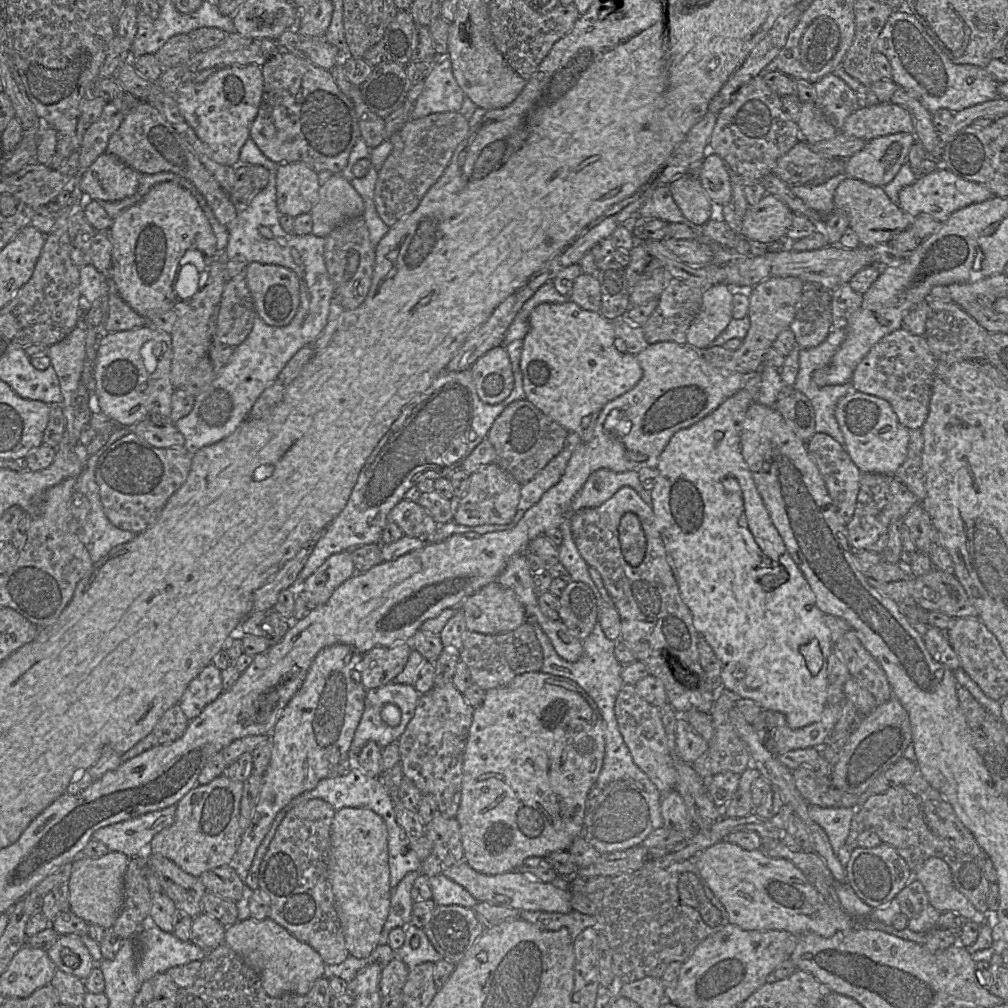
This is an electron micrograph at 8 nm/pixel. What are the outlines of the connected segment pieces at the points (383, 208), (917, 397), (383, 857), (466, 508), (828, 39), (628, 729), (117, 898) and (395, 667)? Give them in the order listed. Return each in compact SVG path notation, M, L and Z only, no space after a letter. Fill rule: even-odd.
M459 112L433 113L419 119L409 119L400 129L404 143L401 153L391 153L378 171L375 185L375 206L382 221L393 226L413 212L428 189L447 167L456 147L470 130L468 120Z
M902 327L883 337L869 351L856 367L851 383L853 390L874 395L888 401L901 424L909 430L921 429L929 414L936 366L937 360L930 350L925 336L914 335L905 327Z
M344 807L335 812L331 824L328 876L334 906L343 932L345 946L355 958L366 958L379 945L379 938L390 908L390 874L387 826L381 816L367 808Z
M496 463L469 475L466 492L454 504L452 520L464 526L511 524L520 500L521 485Z
M817 17L804 31L800 43L800 61L810 71L820 70L837 52L841 40L838 24L830 17Z
M624 684L616 697L614 711L619 731L634 763L648 776L662 795L675 789L677 772L668 749L659 708L645 701L633 684Z
M109 851L99 858L80 855L72 862L68 882L70 910L88 924L111 929L125 900L124 875L129 859L121 852Z
M406 641L390 647L375 647L363 654L352 671L352 679L360 682L366 690L394 682L403 670L411 650L410 642Z

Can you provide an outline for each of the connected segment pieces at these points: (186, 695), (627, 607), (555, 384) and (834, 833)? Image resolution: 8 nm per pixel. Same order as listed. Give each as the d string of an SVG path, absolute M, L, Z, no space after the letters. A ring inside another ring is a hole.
M209 663L188 684L178 705L190 721L196 718L223 691L221 670L213 663Z
M622 487L599 507L575 512L571 517L571 531L579 554L600 574L619 613L620 638L634 657L645 664L648 673L663 683L667 702L679 715L692 709L711 712L717 692L712 692L706 683L699 659L699 634L693 625L690 610L681 597L652 507L633 488ZM627 512L638 516L646 537L645 556L636 567L625 561L619 542L618 527Z
M570 299L564 303L538 305L530 314L529 331L523 339L520 359L526 399L567 431L576 432L582 442L590 442L603 407L631 390L643 375L636 355L628 351L620 352L615 342L613 321L605 318L601 312L583 309Z
M809 805L809 817L816 822L828 836L829 842L843 866L846 866L852 849L847 847L847 839L856 808L820 807Z

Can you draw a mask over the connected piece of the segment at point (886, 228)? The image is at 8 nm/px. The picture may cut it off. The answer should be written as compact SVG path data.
M845 178L834 193L834 211L844 211L849 218L849 227L858 235L861 246L871 247L877 244L889 243L893 237L908 229L913 218L905 213L888 197L883 187L873 186L855 178Z

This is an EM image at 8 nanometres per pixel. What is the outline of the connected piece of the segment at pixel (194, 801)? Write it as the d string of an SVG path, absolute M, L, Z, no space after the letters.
M222 774L205 785L196 785L176 804L174 822L160 831L152 839L148 853L161 855L179 866L184 872L200 877L205 871L232 865L232 860L241 843L239 826L240 801L243 792L243 782L232 780Z

